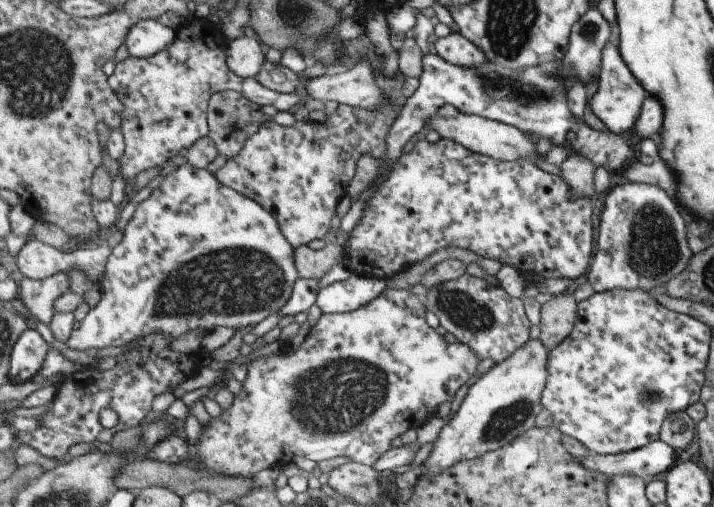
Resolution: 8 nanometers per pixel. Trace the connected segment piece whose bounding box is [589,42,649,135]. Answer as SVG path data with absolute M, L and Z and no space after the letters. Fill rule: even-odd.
M613 42L607 45L603 52L603 72L599 74L598 90L591 100L589 109L611 132L615 134L630 134L633 131L633 124L641 116L642 106L648 92L641 86L639 80L633 76L629 67L625 64L620 49Z

